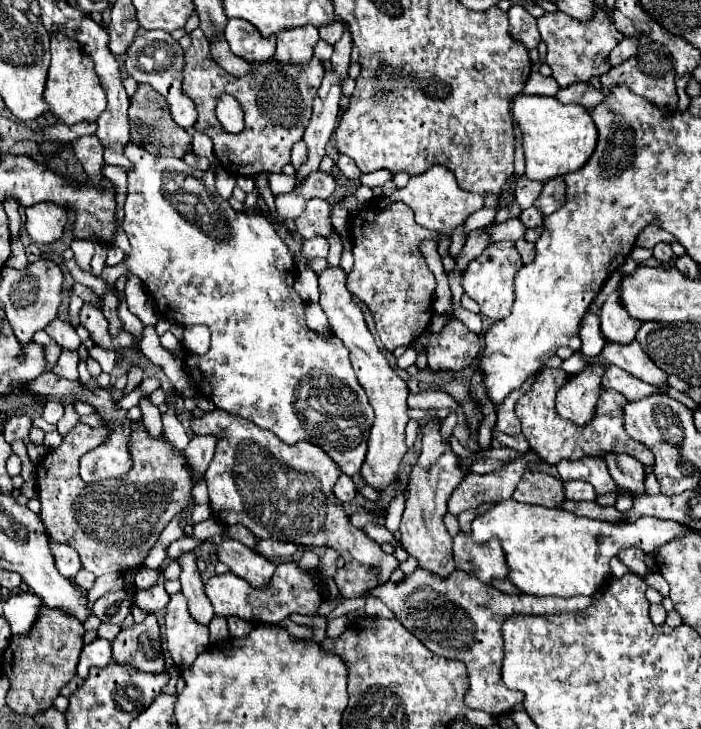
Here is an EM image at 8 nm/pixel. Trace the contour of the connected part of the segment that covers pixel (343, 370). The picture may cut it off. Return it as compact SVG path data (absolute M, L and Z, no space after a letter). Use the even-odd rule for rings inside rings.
M134 142L126 144L126 156L132 164L132 168L128 170L128 192L126 192L126 204L124 204L124 222L122 228L132 244L132 254L128 260L120 262L116 266L105 266L102 271L101 278L108 284L115 285L117 279L128 272L134 272L136 276L142 278L142 282L146 284L158 314L164 320L182 324L182 326L194 326L194 324L204 324L210 328L212 332L212 346L208 350L208 354L204 356L187 355L184 358L184 364L188 366L188 372L200 392L200 396L210 398L216 408L226 410L234 416L246 418L250 422L254 422L256 426L274 432L280 440L284 440L286 444L296 444L300 440L308 440L314 442L316 446L320 446L336 464L338 468L348 474L354 476L360 472L362 468L362 452L368 448L368 432L372 428L372 406L368 404L366 392L362 390L362 386L356 380L356 374L350 366L348 360L348 350L346 346L332 334L332 336L322 336L314 330L310 330L306 326L306 316L304 316L304 306L306 302L294 292L292 284L294 284L294 260L292 254L288 252L288 246L282 242L282 238L278 236L278 232L274 230L274 226L270 224L270 220L262 214L262 212L254 212L254 210L244 210L238 212L234 210L226 198L222 198L216 190L216 174L220 168L220 162L216 162L214 166L210 166L208 170L194 170L190 168L182 158L168 158L168 156L160 156L160 154L150 154L148 150L144 150L142 146L136 146Z

